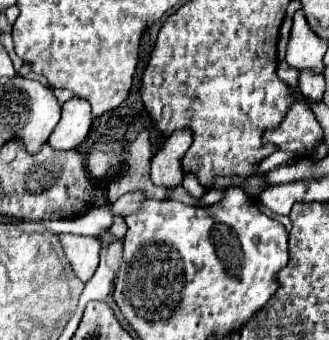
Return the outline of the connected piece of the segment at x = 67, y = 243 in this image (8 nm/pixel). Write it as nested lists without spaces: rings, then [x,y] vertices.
[[[61,233],[59,241],[61,241],[63,253],[65,253],[73,273],[81,281],[89,281],[99,265],[99,241],[97,241],[97,237]]]

